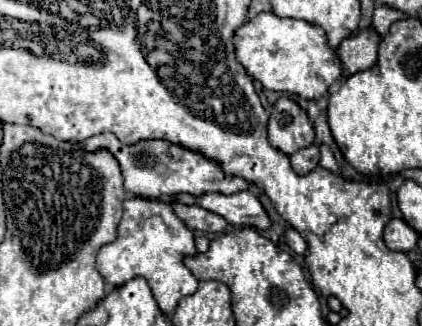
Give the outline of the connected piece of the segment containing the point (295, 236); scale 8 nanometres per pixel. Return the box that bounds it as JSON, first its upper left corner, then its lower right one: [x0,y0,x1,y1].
[284,228,306,256]

